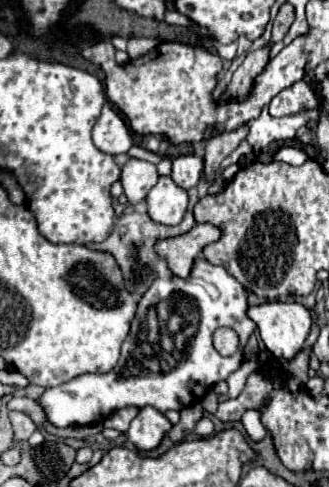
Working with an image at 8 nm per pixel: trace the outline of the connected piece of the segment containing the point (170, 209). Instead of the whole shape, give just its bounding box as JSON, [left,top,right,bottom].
[145,177,187,225]

